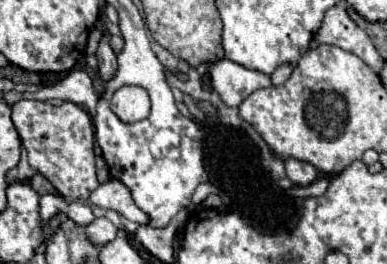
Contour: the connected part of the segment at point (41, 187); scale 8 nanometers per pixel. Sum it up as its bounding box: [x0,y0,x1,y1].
[28,173,54,195]

